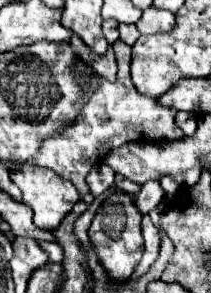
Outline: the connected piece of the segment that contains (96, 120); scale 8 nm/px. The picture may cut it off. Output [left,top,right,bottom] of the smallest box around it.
[28,40,184,196]

